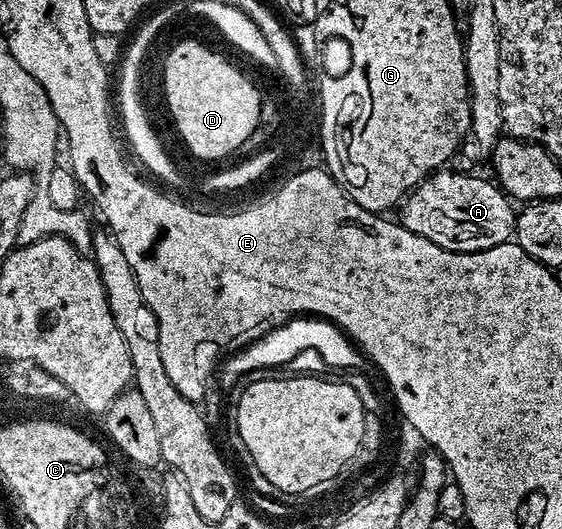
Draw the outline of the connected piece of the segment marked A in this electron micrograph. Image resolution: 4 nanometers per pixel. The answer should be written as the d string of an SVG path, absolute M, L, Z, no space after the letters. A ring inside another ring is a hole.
M447 171L431 173L403 197L398 223L450 252L480 252L508 243L515 235L517 212L507 193L490 179Z

